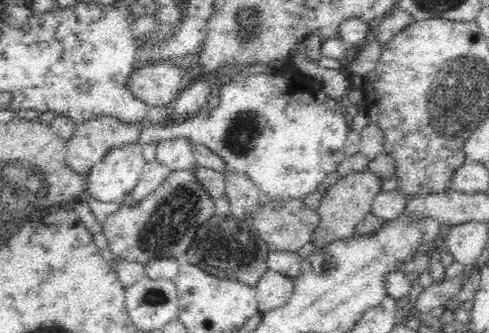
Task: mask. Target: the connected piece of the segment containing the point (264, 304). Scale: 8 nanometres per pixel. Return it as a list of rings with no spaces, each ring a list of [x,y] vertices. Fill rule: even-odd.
[[[269,269],[254,288],[259,309],[267,312],[283,306],[293,295],[293,279]]]

